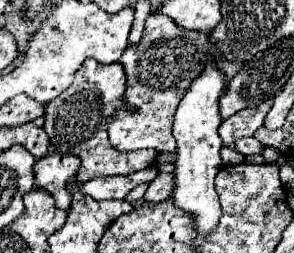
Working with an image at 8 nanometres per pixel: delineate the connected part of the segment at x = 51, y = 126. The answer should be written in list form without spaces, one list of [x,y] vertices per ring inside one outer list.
[[[84,60],[80,70],[76,72],[74,82],[68,90],[64,90],[58,98],[54,98],[46,106],[44,114],[44,132],[50,136],[50,144],[60,154],[74,154],[80,158],[82,166],[76,174],[76,180],[86,182],[96,176],[114,176],[114,174],[132,174],[136,170],[144,170],[154,166],[158,152],[156,150],[134,150],[120,152],[108,142],[108,118],[116,114],[116,110],[124,108],[122,102],[126,92],[126,74],[120,62],[116,64],[100,64],[96,60]]]

